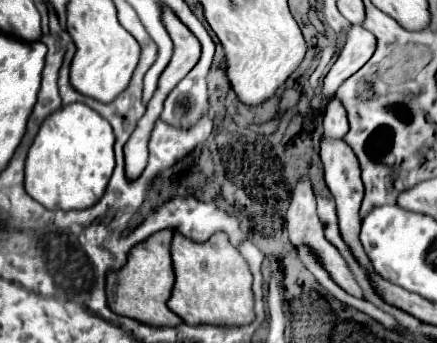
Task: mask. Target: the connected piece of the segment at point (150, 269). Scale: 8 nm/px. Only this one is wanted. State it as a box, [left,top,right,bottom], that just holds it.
[106,231,182,327]

